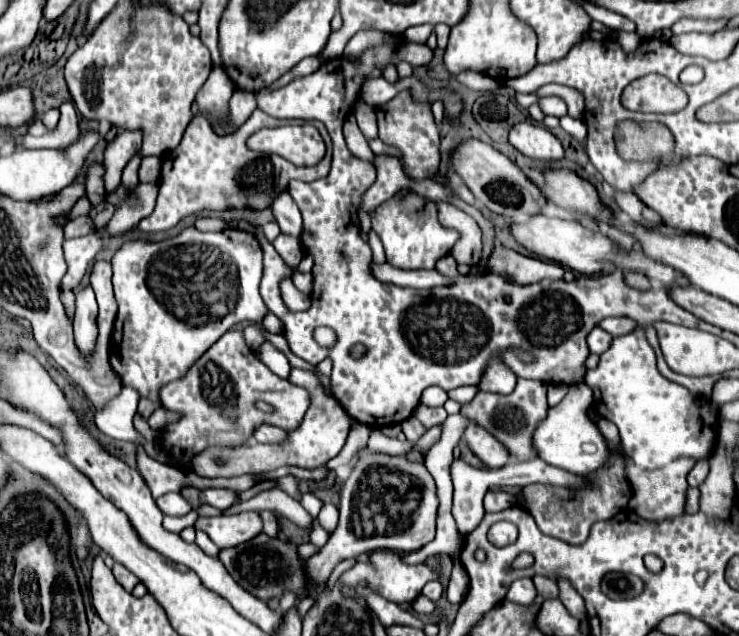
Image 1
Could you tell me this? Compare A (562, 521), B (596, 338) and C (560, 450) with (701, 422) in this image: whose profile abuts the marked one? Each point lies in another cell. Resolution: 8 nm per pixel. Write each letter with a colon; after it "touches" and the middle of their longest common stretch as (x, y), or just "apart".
A: touches (617, 429)
B: touches (608, 347)
C: touches (591, 391)

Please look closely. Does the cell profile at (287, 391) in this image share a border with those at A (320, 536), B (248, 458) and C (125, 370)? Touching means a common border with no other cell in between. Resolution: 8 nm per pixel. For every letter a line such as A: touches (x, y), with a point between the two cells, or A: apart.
A: apart
B: touches (309, 404)
C: touches (190, 367)

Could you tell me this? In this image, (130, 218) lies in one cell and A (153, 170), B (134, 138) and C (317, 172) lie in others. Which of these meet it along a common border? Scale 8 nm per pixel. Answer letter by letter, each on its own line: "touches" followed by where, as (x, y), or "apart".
A: touches (147, 182)
B: touches (115, 188)
C: touches (154, 207)

